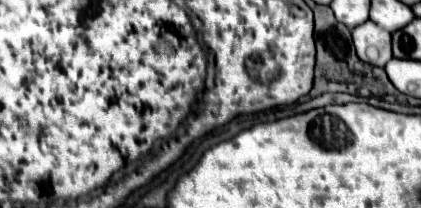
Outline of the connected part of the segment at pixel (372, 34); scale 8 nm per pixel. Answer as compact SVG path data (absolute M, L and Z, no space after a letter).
M364 22L352 30L354 48L360 60L372 66L384 66L392 58L390 34L374 22Z

